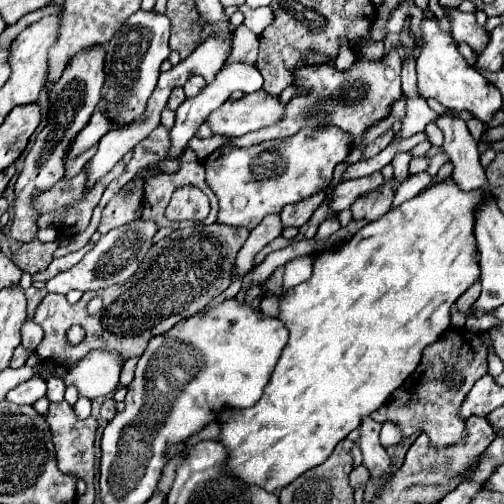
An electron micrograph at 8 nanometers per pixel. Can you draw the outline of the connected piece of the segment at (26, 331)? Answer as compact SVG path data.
M26 319L21 327L21 345L34 352L37 344L43 339L43 335L43 330L38 324L33 320Z

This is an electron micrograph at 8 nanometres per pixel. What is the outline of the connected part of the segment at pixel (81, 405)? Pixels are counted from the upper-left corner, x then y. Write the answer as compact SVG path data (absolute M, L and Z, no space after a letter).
M78 398L78 402L74 404L74 414L78 420L84 420L90 416L90 400L88 398Z

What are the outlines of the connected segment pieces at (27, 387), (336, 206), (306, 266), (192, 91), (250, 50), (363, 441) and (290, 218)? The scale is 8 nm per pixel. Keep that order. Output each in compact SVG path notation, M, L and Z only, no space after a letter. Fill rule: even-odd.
M34 376L32 380L12 388L8 394L6 394L6 400L12 402L12 404L28 404L28 406L34 406L36 400L44 398L46 396L46 382L40 380L40 376Z
M376 172L376 174L372 174L372 176L364 176L364 178L356 178L356 180L348 180L348 182L338 184L338 186L332 190L330 200L328 200L330 210L338 214L338 212L342 212L344 208L350 208L352 202L354 202L360 194L376 190L382 182L384 182L382 174Z
M298 256L290 262L286 262L285 271L283 275L283 288L284 291L298 286L302 282L306 282L312 276L312 260L306 256Z
M194 74L194 76L190 76L188 82L184 84L184 92L186 92L186 96L196 96L196 92L200 92L204 86L206 86L206 80L204 80L202 76Z
M242 24L240 30L238 30L238 34L234 38L236 38L236 44L232 48L230 60L240 60L240 62L254 64L256 58L258 58L258 36L254 32L250 32Z
M364 416L360 424L358 446L364 456L364 466L370 470L372 478L380 478L386 472L386 462L390 462L384 446L380 443L381 427L382 424L372 420L370 416Z
M318 192L318 194L310 196L308 200L302 200L302 202L284 206L284 210L282 210L282 214L280 214L284 228L288 228L288 226L300 228L302 224L306 224L306 222L310 220L312 212L322 204L324 198L326 198L326 194L324 194L324 192Z

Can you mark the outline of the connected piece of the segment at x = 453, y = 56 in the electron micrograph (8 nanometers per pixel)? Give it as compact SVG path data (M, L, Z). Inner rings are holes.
M424 18L422 20L422 34L424 44L420 46L420 56L416 60L418 70L418 88L424 98L436 98L444 108L454 112L470 112L482 124L488 124L494 114L502 108L502 94L500 90L490 84L474 66L468 66L466 60L456 50L456 42L448 32L438 28L438 20Z

